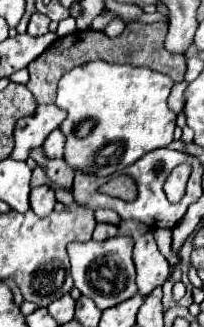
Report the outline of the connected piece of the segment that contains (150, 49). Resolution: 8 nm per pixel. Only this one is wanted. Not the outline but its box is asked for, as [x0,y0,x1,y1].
[28,22,186,104]

